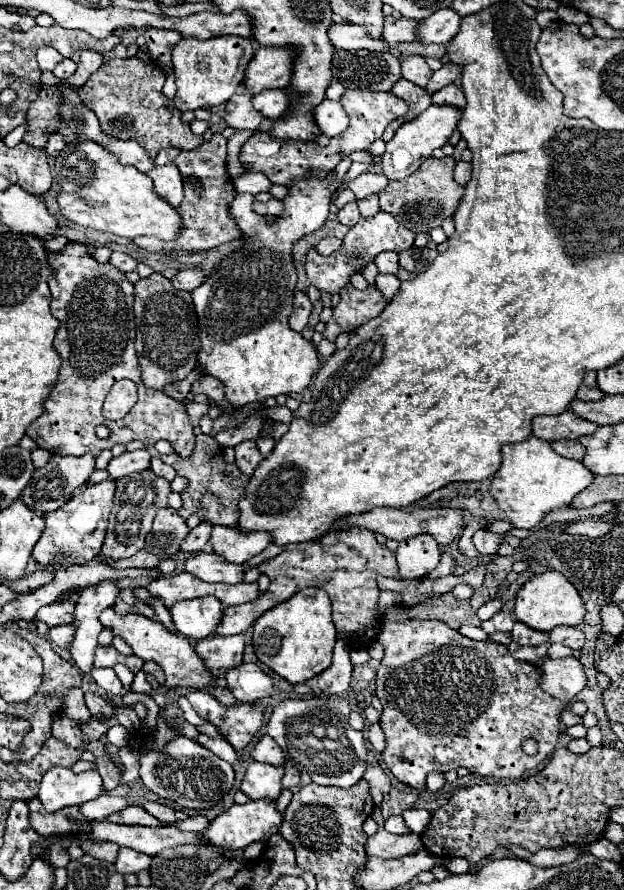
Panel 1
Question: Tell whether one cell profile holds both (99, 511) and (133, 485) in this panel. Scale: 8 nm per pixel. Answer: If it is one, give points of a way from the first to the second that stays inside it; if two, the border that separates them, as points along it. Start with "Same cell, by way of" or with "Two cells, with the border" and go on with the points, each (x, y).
Two cells, with the border (100, 554), (105, 540), (110, 512), (113, 508), (113, 499), (116, 491), (116, 482)

